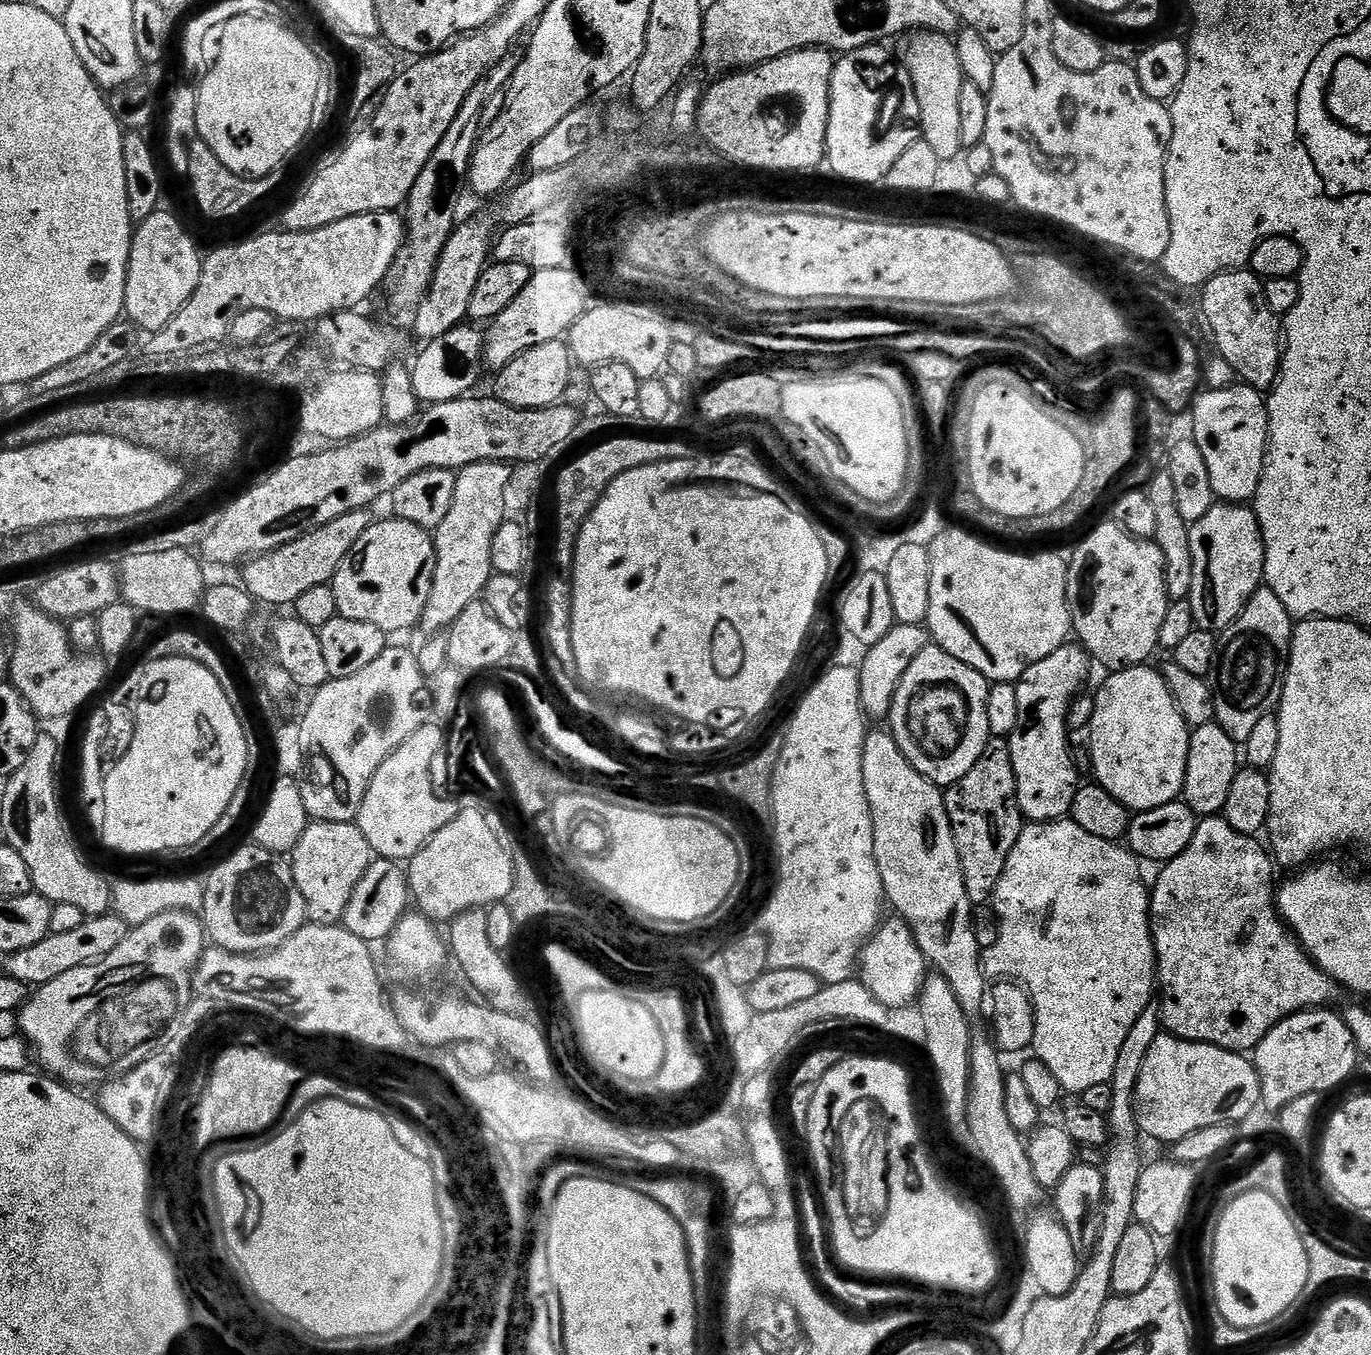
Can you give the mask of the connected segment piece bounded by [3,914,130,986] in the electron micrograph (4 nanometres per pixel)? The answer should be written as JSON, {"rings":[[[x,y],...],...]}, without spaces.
{"rings":[[[89,916],[82,922],[82,926],[69,930],[67,934],[49,934],[42,938],[42,942],[34,942],[34,946],[7,953],[3,957],[3,971],[22,984],[39,986],[58,978],[58,974],[66,974],[66,970],[74,970],[78,966],[86,966],[95,960],[101,960],[128,937],[129,931],[130,925],[121,916]]]}

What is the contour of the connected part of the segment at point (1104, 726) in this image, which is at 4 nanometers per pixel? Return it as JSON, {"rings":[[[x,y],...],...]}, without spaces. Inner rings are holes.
{"rings":[[[1137,666],[1134,668],[1121,668],[1113,671],[1112,676],[1100,688],[1100,693],[1095,693],[1094,714],[1092,715],[1092,726],[1086,736],[1086,744],[1088,740],[1088,748],[1092,751],[1092,772],[1095,783],[1104,788],[1118,802],[1122,802],[1122,806],[1128,809],[1129,813],[1145,812],[1146,810],[1154,810],[1158,806],[1166,806],[1167,804],[1175,804],[1181,799],[1184,791],[1184,779],[1186,778],[1186,762],[1190,754],[1190,738],[1192,733],[1188,723],[1182,718],[1182,714],[1178,710],[1178,706],[1174,702],[1174,698],[1170,694],[1170,690],[1166,686],[1163,675],[1159,671],[1156,672],[1152,666]]]}

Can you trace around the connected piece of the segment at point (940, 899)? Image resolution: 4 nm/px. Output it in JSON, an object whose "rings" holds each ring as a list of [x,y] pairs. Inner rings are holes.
{"rings":[[[869,731],[862,746],[862,782],[866,786],[866,798],[870,802],[870,818],[874,822],[874,858],[878,862],[878,874],[882,874],[882,886],[887,903],[896,907],[895,915],[908,923],[916,944],[922,950],[925,961],[954,990],[958,1006],[969,1018],[976,1018],[986,1004],[986,977],[982,963],[982,949],[974,938],[972,914],[974,905],[966,894],[966,882],[962,862],[958,854],[952,823],[944,805],[944,792],[918,774],[914,766],[898,750],[891,731]]]}

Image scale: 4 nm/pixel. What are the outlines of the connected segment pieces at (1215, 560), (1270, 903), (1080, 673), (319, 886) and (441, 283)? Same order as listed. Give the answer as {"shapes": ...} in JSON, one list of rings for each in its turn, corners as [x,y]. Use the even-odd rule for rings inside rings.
{"shapes":[[[[1217,502],[1189,527],[1186,543],[1192,555],[1190,603],[1196,628],[1219,634],[1239,618],[1246,602],[1262,587],[1264,539],[1260,523],[1251,507]]],[[[1223,815],[1203,817],[1194,830],[1194,838],[1178,858],[1167,861],[1156,876],[1156,885],[1150,888],[1148,914],[1152,922],[1152,941],[1156,947],[1156,975],[1158,977],[1158,1011],[1160,1023],[1165,1033],[1177,1036],[1180,1040],[1196,1040],[1200,1044],[1213,1044],[1231,1052],[1251,1053],[1262,1042],[1269,1030],[1295,1012],[1306,1012],[1309,1008],[1322,1008],[1331,1005],[1338,993],[1338,985],[1316,965],[1292,935],[1292,929],[1280,918],[1276,910],[1277,885],[1272,885],[1272,868],[1274,860],[1269,849],[1256,841],[1255,835],[1247,836],[1230,826]]],[[[1069,642],[1062,645],[1054,654],[1034,662],[1015,681],[1018,694],[1018,726],[1014,726],[1011,736],[1007,737],[1010,758],[1016,779],[1016,800],[1020,803],[1023,819],[1028,822],[1063,820],[1071,813],[1072,799],[1078,787],[1076,764],[1072,761],[1073,749],[1068,743],[1068,707],[1081,695],[1084,679],[1088,676],[1090,657],[1079,643]]],[[[318,820],[309,823],[308,828],[292,847],[290,863],[292,877],[298,886],[298,894],[302,894],[302,902],[308,911],[308,920],[313,924],[339,925],[344,919],[344,911],[358,886],[362,882],[362,874],[372,865],[374,853],[370,842],[366,842],[366,834],[362,834],[359,823],[328,822]]],[[[468,220],[465,224],[457,223],[453,227],[450,238],[438,258],[438,264],[432,272],[428,293],[414,308],[416,317],[412,320],[412,328],[420,342],[442,338],[442,334],[454,330],[468,320],[470,294],[474,294],[474,286],[478,286],[478,278],[489,263],[493,243],[494,232],[480,220]]]]}

